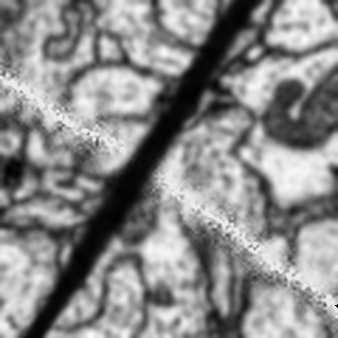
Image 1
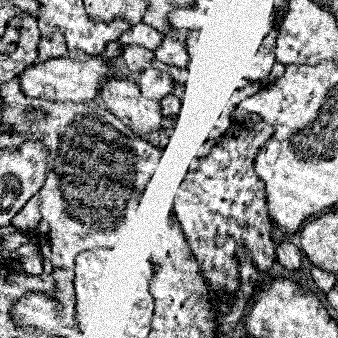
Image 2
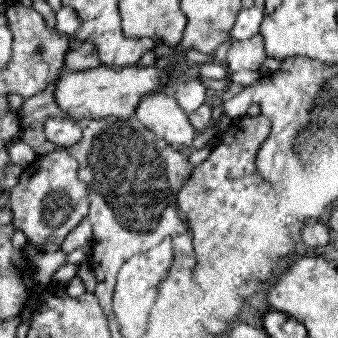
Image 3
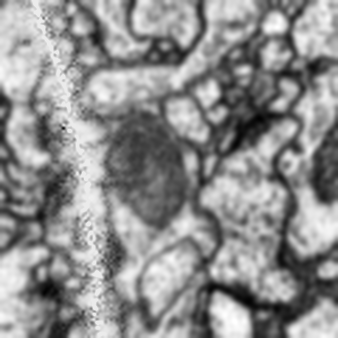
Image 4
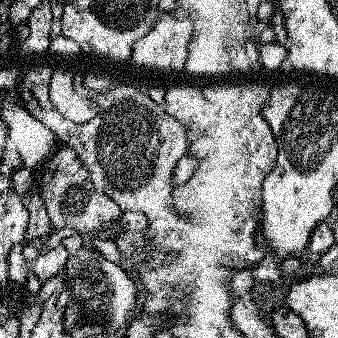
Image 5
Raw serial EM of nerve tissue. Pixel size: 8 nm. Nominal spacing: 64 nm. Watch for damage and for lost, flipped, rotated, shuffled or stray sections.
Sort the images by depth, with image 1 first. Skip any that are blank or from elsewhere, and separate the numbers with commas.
1, 2, 3, 4, 5

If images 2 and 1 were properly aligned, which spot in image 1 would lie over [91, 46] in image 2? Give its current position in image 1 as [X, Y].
[157, 63]

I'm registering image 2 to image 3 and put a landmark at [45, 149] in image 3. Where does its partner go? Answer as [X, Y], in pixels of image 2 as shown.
[14, 130]

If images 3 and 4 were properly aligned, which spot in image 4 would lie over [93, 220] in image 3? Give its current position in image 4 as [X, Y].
[108, 221]

